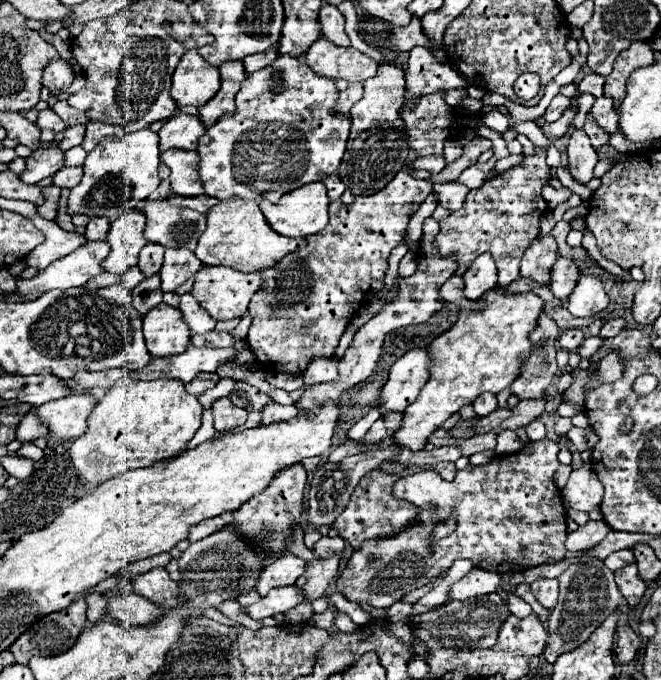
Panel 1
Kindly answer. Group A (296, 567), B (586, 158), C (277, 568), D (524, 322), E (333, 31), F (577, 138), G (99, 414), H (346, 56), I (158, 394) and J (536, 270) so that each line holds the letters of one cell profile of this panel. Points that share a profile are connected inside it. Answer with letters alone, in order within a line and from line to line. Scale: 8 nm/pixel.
A C
B F
D
E
G I
H
J

